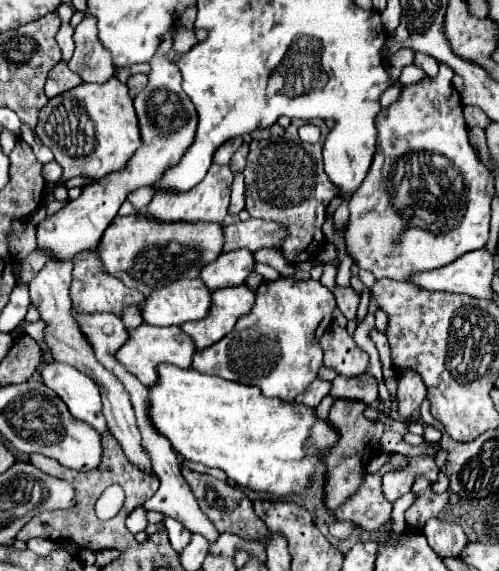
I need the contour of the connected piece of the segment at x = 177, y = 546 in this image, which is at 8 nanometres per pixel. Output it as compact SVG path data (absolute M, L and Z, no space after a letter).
M163 517L163 525L165 525L167 533L169 533L169 541L171 541L173 549L183 551L185 545L189 543L189 539L191 539L191 533L179 521L175 521L171 517Z

